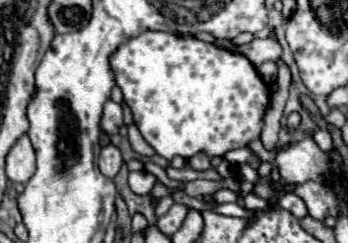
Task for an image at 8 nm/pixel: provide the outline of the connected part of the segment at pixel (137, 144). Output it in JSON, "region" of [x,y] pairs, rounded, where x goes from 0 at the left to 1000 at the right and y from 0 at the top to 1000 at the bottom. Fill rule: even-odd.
{"region":[[[376,514],[376,556],[371,556],[371,572],[376,572],[376,605],[399,630],[399,638],[411,638],[411,646],[434,646],[445,621],[440,621],[440,605],[405,564],[405,547],[399,547],[399,531],[388,523],[388,514]]]}

